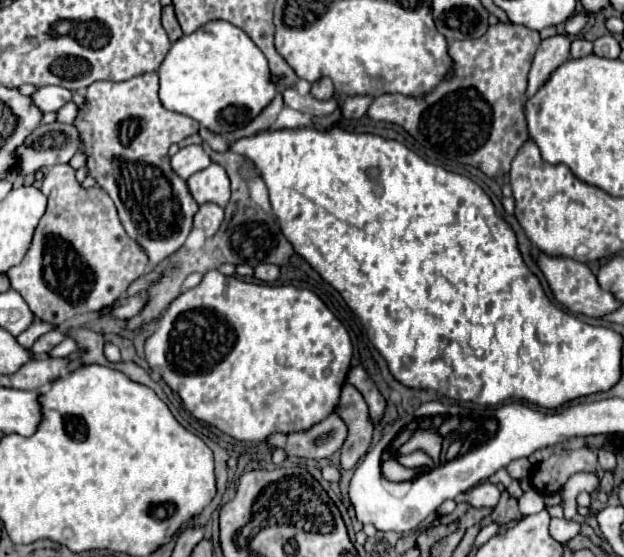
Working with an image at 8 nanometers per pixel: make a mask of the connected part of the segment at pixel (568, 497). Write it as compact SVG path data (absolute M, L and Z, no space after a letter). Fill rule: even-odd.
M577 473L573 475L563 487L561 487L561 497L563 497L563 511L565 519L573 519L577 515L577 503L575 497L581 491L595 491L599 485L599 479L595 473Z

